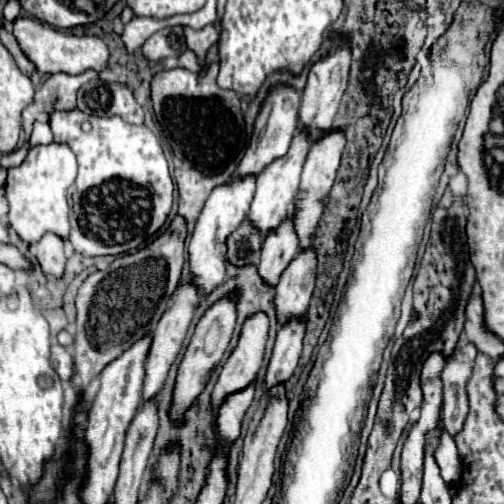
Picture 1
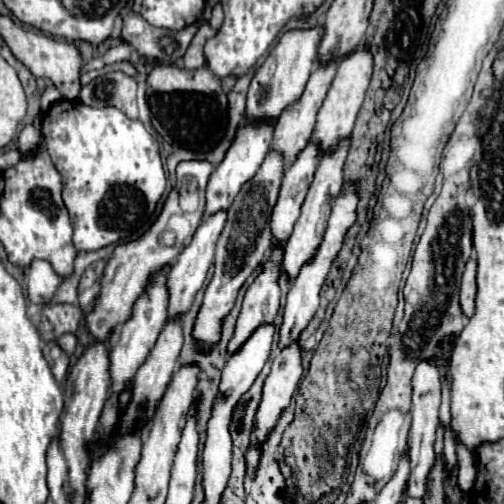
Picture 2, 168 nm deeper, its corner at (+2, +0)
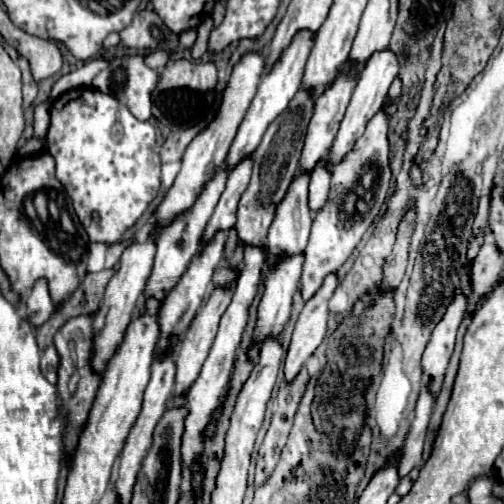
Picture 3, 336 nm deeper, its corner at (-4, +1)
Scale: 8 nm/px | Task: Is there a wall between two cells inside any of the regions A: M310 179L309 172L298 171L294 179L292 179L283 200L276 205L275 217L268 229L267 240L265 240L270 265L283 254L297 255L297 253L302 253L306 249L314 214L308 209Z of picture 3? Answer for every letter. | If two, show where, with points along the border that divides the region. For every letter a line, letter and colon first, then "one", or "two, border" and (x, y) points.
A: one

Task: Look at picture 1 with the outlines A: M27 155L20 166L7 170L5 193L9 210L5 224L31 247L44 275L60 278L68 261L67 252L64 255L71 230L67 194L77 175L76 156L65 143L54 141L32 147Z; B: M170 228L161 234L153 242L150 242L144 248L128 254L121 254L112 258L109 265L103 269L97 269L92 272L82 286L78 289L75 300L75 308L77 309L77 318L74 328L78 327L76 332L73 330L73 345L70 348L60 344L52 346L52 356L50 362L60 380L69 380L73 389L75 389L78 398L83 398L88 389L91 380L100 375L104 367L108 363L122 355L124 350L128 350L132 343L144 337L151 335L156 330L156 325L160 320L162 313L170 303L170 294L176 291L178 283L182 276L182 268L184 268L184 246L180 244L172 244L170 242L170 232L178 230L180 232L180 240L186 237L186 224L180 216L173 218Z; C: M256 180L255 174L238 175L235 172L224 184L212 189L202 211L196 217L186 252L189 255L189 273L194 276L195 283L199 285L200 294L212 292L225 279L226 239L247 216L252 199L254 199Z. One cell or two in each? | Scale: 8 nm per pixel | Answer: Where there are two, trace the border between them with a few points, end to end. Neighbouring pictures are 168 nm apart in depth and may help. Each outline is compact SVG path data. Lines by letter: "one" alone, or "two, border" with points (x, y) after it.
A: two, border (67, 242), (54, 233), (47, 232), (31, 247)
B: two, border (71, 349), (73, 372), (70, 381)
C: one

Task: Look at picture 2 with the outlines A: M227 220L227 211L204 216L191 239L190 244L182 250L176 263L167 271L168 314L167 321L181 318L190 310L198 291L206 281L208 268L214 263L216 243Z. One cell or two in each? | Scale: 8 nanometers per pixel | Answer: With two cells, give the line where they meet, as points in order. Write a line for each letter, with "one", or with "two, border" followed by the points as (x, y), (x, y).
A: one

